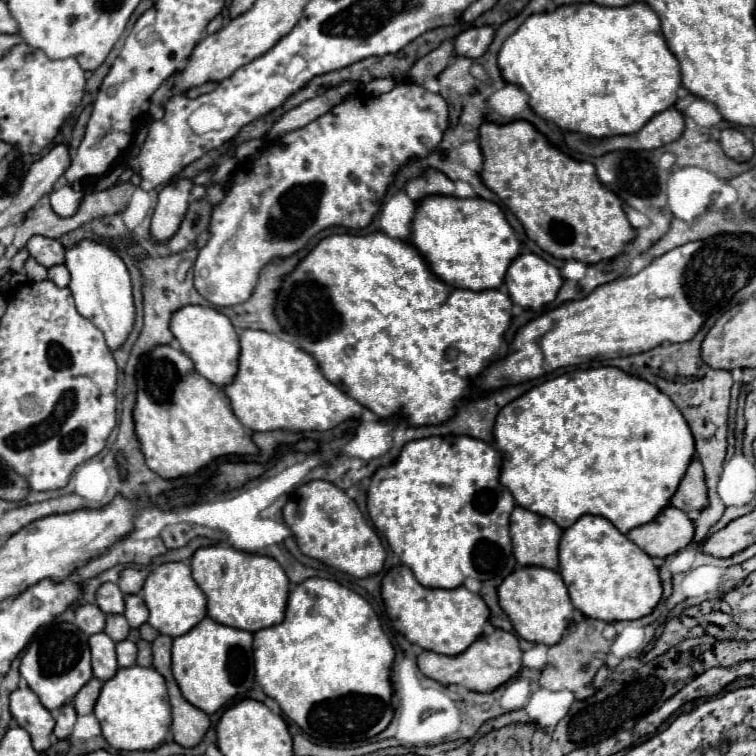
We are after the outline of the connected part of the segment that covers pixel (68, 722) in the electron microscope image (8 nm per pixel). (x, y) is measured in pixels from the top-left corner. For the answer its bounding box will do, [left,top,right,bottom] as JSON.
[54,703,76,739]

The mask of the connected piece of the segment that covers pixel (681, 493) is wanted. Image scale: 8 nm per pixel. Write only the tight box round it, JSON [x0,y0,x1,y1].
[670,455,708,511]

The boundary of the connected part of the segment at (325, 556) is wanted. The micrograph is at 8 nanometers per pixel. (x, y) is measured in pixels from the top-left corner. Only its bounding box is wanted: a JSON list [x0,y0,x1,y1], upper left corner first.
[282,481,386,577]

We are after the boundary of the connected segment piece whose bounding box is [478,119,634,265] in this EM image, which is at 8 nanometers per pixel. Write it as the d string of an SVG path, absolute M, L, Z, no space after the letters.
M524 119L504 125L484 121L480 125L478 143L484 155L484 165L480 171L482 183L502 199L502 203L524 225L526 235L536 241L546 253L564 261L576 259L586 265L592 265L620 255L624 245L630 243L630 239L634 237L634 227L626 219L622 199L618 199L618 195L614 195L598 181L594 165L588 161L576 161L562 153L558 147L550 145L548 139L532 123Z

